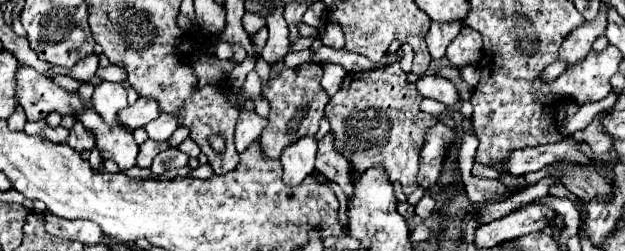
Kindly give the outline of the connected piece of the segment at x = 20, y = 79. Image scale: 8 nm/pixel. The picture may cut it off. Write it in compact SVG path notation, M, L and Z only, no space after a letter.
M20 67L18 73L16 73L16 101L22 105L28 121L38 121L38 119L44 119L48 113L52 111L58 111L60 115L72 115L74 109L84 109L84 107L90 107L90 105L84 105L78 97L78 93L68 93L60 87L56 87L56 83L40 73L36 73L32 67Z

